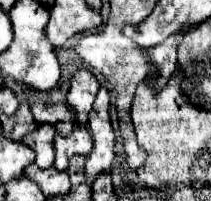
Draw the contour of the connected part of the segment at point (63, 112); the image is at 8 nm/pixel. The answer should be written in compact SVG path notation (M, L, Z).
M35 102L31 104L31 112L39 124L53 124L61 136L67 136L73 126L75 126L75 114L71 114L71 106L65 102L61 104L45 104L45 102Z

